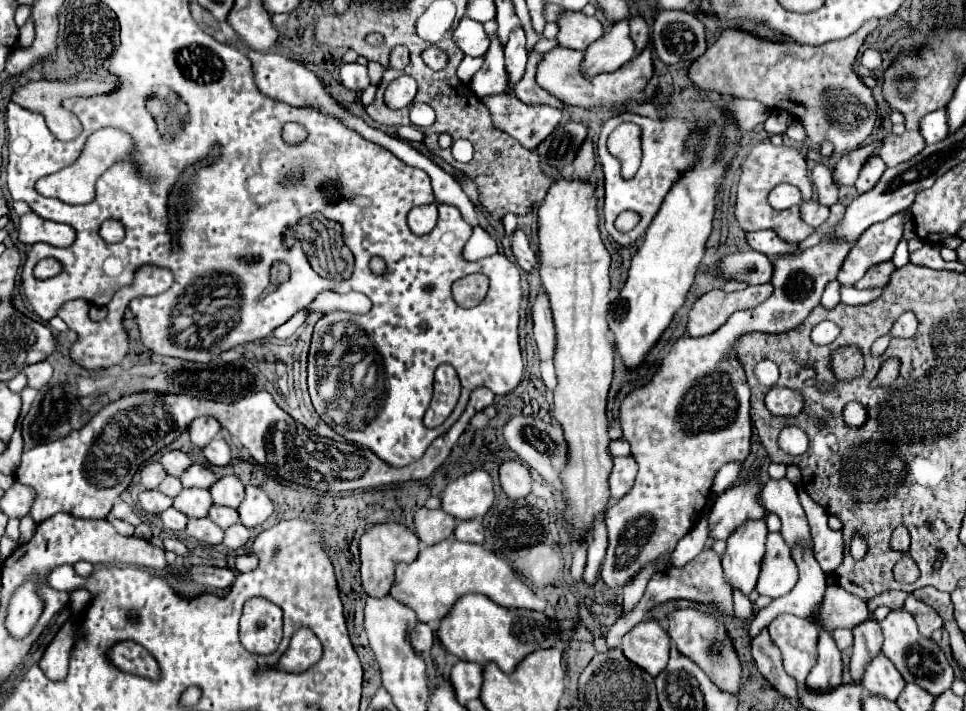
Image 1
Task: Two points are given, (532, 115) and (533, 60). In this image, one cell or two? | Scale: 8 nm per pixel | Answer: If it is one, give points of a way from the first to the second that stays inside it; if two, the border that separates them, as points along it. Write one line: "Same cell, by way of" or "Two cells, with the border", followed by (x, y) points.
Two cells, with the border (512, 93), (525, 104), (550, 106), (562, 110)

